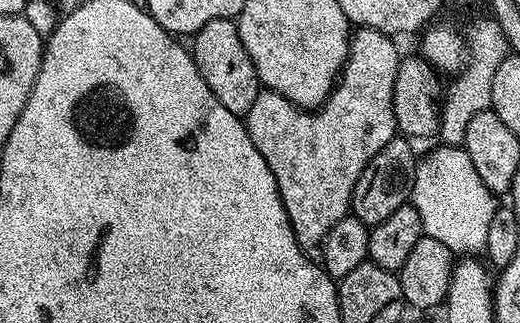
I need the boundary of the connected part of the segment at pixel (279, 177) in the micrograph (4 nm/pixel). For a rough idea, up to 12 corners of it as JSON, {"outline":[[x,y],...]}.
{"outline":[[358,28],[313,110],[260,90],[244,118],[304,250],[395,139],[400,53]]}

